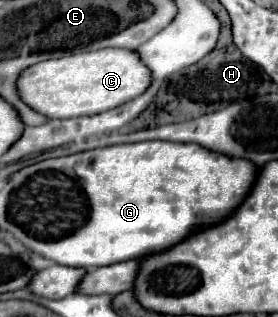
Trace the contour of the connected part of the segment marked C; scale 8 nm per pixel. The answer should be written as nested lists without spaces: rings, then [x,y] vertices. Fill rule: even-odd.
[[[98,49],[42,61],[40,65],[28,67],[18,79],[22,101],[50,119],[104,113],[140,97],[150,85],[152,71],[144,65],[140,55],[130,49]]]

